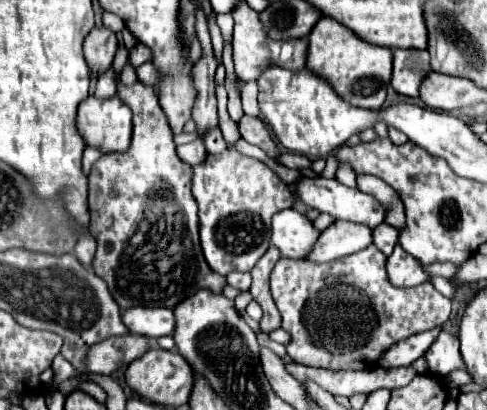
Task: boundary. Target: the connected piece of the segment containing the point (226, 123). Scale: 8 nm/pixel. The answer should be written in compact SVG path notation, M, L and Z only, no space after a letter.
M224 85L216 87L216 97L218 97L218 125L220 125L220 131L222 131L228 147L232 149L236 145L236 141L240 139L240 131L238 131L238 125L230 119L230 115L226 111L226 89L224 89Z

